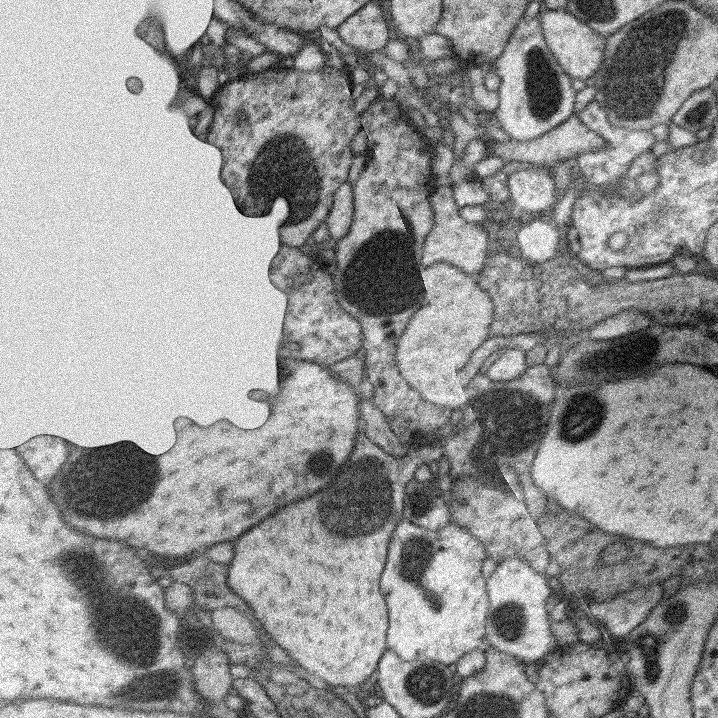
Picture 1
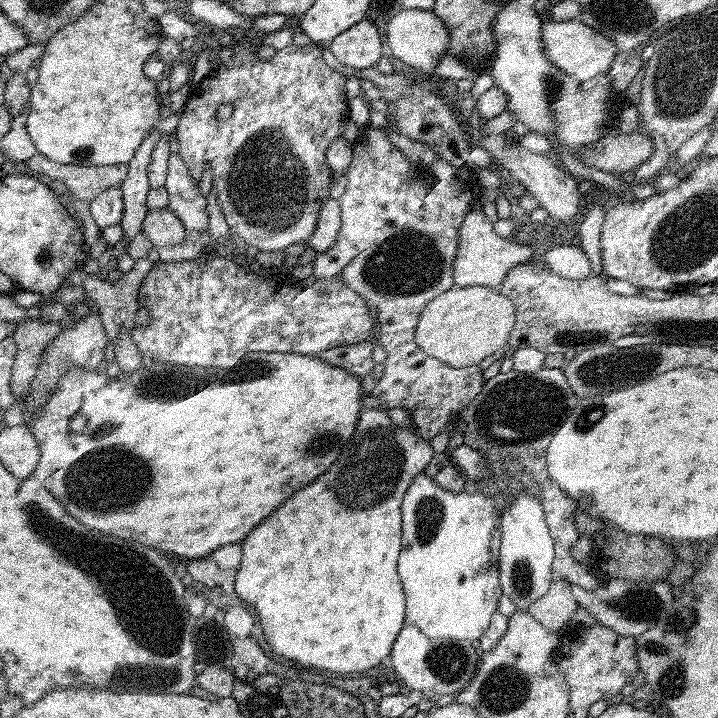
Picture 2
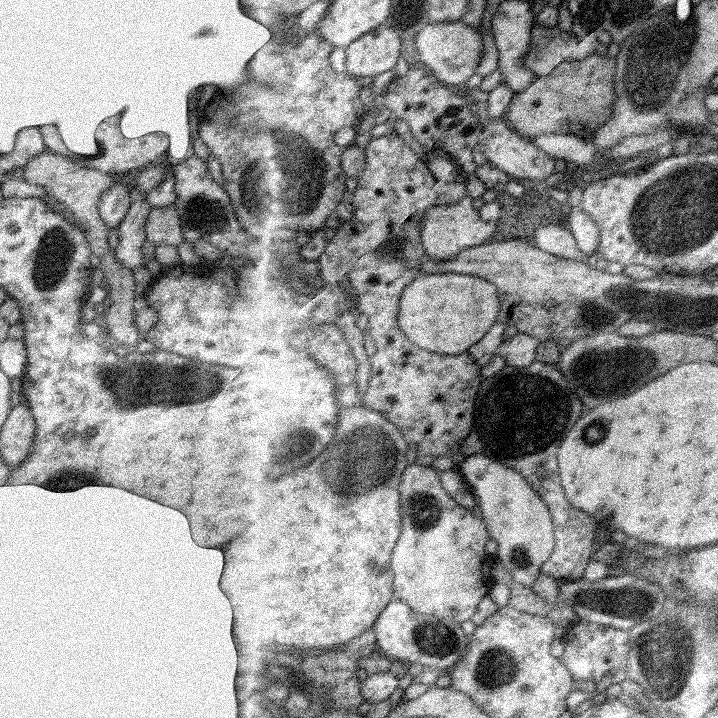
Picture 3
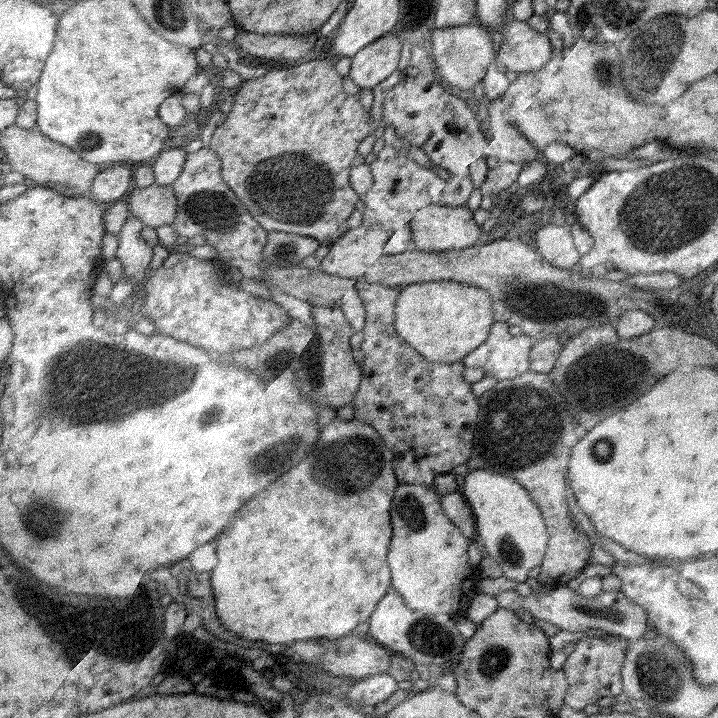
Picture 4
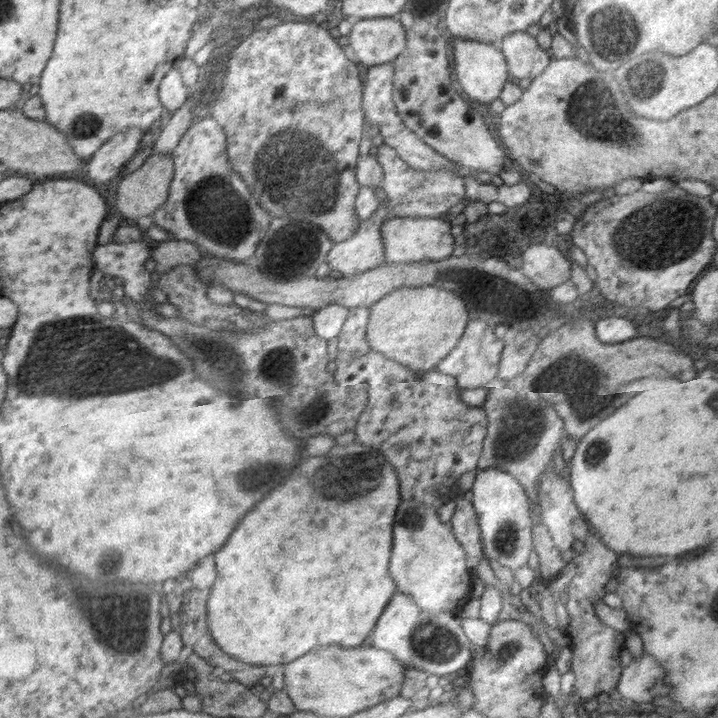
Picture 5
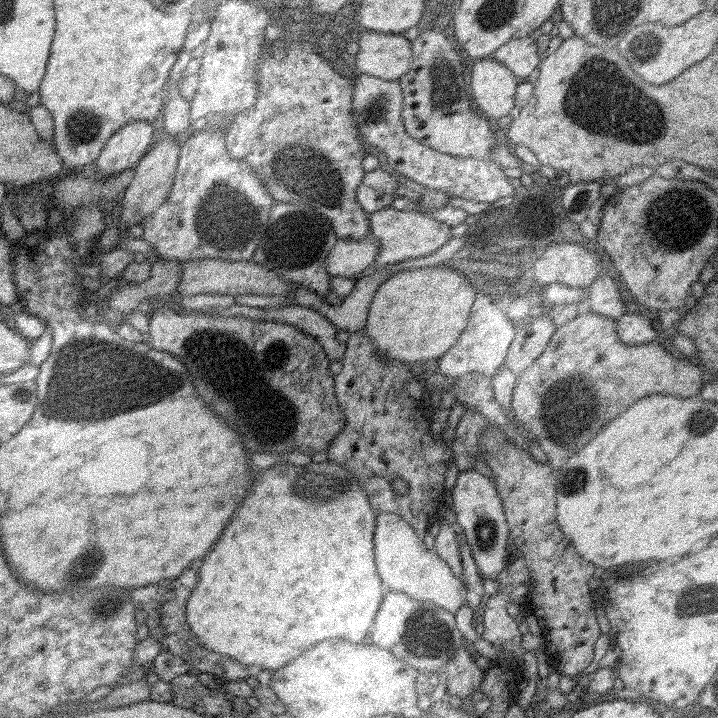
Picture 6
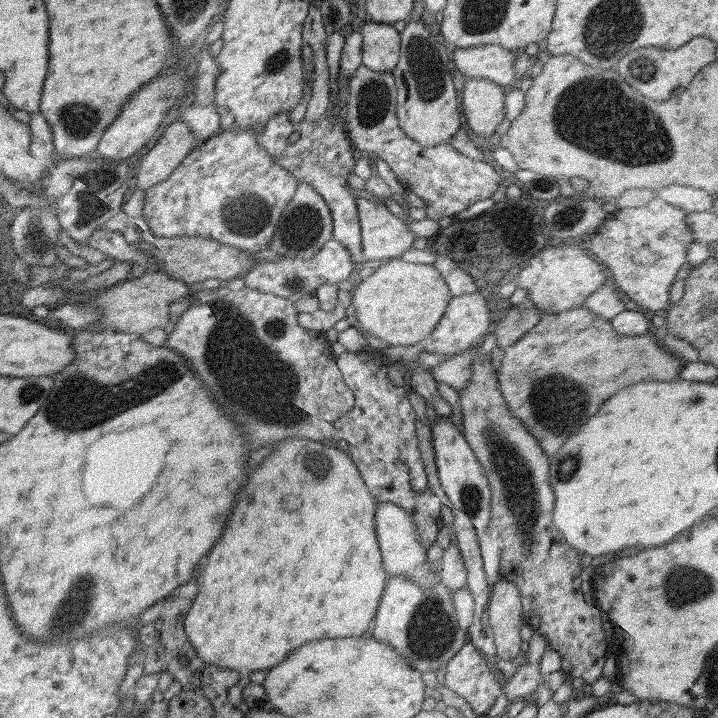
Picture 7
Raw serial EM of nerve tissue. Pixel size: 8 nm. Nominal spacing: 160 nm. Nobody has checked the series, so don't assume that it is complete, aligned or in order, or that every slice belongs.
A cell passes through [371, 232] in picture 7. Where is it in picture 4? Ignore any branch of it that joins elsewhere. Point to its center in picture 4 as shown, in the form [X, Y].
[433, 228]

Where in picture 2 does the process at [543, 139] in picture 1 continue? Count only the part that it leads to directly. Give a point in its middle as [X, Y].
[618, 151]

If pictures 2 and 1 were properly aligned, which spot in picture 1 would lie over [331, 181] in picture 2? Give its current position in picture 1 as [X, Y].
[350, 182]

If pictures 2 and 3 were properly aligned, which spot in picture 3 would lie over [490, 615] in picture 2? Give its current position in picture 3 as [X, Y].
[484, 604]

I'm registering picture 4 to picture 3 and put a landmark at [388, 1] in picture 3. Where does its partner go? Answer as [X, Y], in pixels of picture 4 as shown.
[393, 5]

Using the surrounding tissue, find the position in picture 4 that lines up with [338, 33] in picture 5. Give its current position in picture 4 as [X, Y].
[339, 68]

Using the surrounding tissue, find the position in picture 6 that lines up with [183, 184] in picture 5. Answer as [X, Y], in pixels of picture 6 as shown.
[186, 188]

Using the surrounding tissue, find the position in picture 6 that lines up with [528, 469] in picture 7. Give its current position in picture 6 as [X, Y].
[537, 488]

